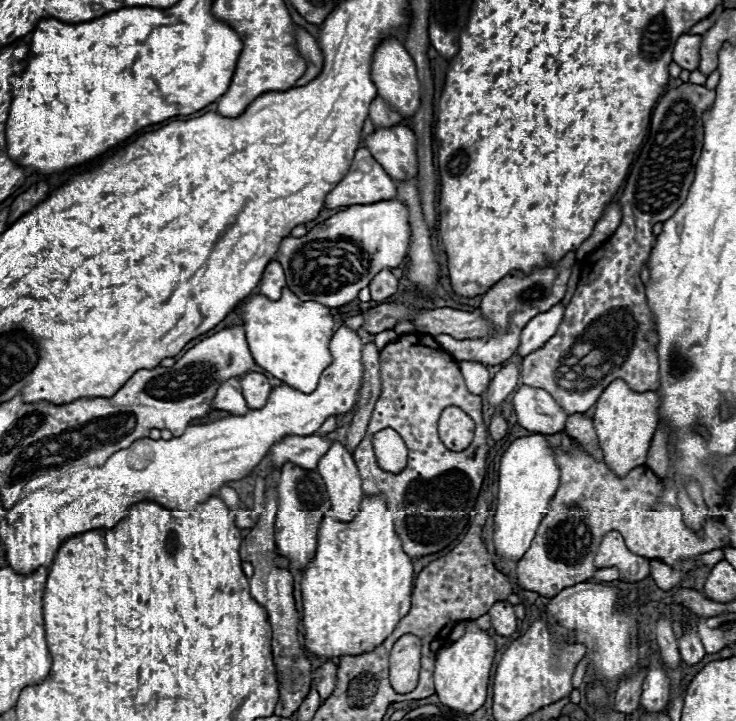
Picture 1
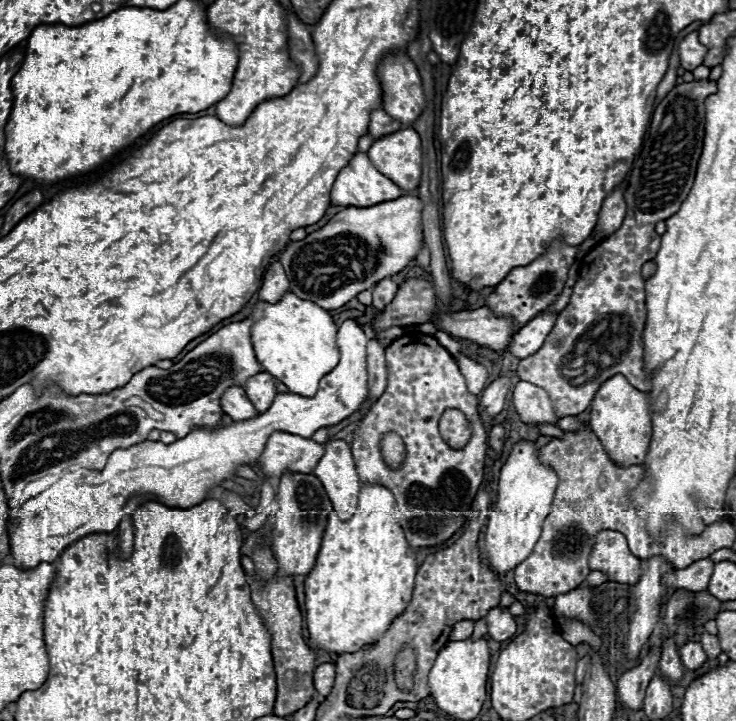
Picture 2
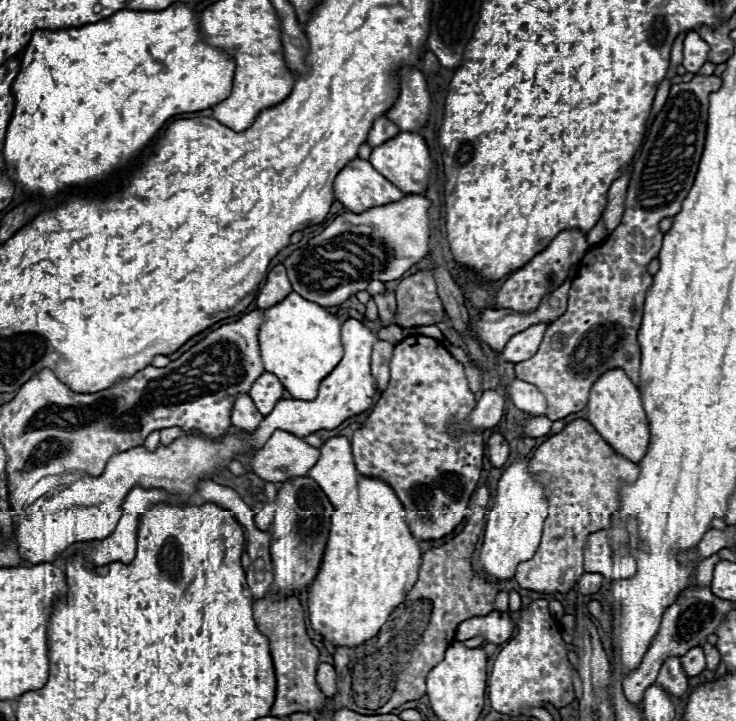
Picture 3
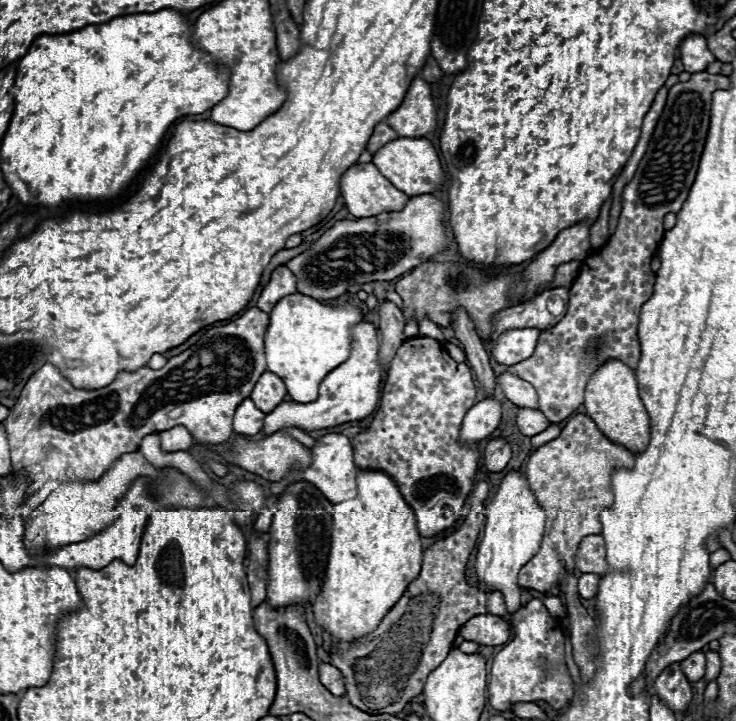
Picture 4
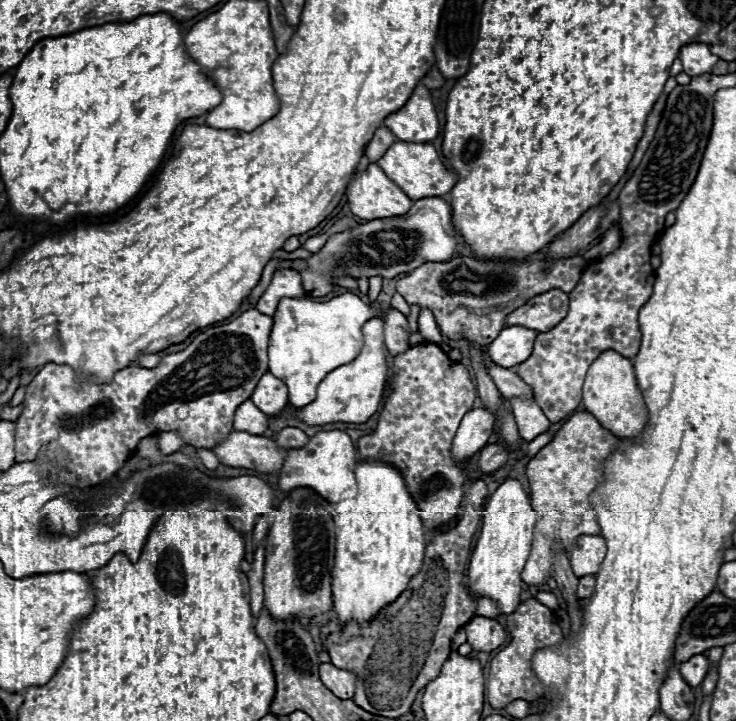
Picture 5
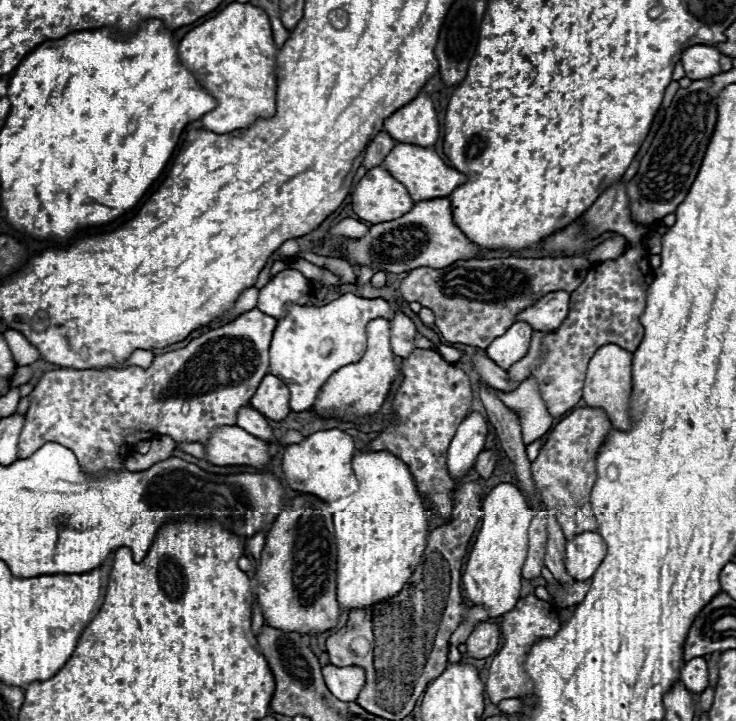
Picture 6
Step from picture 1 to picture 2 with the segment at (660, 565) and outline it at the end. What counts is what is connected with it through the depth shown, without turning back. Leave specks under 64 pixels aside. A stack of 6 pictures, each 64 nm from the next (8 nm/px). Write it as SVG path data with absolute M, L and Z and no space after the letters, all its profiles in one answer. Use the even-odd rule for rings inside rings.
M708 558L696 560L692 566L688 566L684 570L666 572L662 576L662 584L666 588L684 588L690 592L702 592L708 586L708 580L712 576L712 566L714 566L714 562Z

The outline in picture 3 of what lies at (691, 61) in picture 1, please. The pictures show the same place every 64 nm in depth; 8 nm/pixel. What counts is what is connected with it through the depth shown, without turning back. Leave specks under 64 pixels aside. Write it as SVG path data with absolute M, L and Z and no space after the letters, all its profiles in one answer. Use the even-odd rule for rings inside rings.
M688 32L686 40L684 40L684 62L682 66L688 72L698 72L700 66L708 60L708 44L696 34L696 32Z

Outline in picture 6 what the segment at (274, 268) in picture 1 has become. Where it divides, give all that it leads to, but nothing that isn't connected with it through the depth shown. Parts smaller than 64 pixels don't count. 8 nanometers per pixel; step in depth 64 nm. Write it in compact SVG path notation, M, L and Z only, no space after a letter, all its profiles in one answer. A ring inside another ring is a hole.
M282 270L278 272L262 290L258 298L258 310L282 318L286 314L286 304L306 304L310 298L308 280L298 270Z

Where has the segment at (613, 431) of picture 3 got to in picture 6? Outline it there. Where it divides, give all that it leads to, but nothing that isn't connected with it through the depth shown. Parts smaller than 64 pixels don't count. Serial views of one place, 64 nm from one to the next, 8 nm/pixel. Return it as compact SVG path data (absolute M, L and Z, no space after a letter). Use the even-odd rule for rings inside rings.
M606 344L602 346L590 360L588 364L588 374L584 382L584 402L590 408L600 408L610 424L620 430L628 432L632 428L632 418L630 418L630 398L632 398L632 354L622 350L616 344Z

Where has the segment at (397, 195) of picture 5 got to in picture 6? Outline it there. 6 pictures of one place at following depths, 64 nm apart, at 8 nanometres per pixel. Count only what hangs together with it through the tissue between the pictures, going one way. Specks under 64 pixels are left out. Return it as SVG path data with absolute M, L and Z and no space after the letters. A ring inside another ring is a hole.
M382 166L368 170L366 176L356 184L350 198L352 210L358 214L358 218L370 224L400 218L414 206L414 200L406 188Z

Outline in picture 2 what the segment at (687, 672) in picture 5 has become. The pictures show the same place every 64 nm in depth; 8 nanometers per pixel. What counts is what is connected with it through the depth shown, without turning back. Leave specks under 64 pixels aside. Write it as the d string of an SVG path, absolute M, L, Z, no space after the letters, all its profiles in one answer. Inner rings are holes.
M686 642L686 644L680 648L680 658L682 658L682 662L684 662L686 668L696 670L696 668L700 668L700 666L704 664L706 654L704 654L700 642Z

